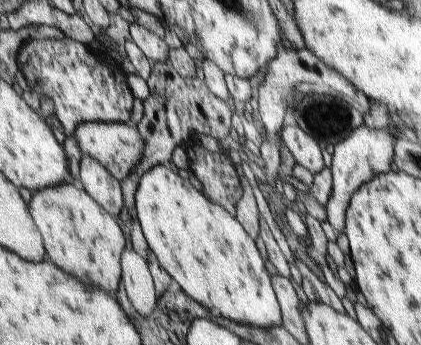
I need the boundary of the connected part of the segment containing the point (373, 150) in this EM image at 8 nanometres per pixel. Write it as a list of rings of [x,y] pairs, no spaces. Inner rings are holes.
[[[363,123],[358,129],[334,147],[332,156],[331,174],[333,175],[333,190],[326,204],[327,219],[337,234],[345,231],[347,223],[347,211],[354,199],[354,194],[365,183],[370,182],[378,174],[388,174],[392,167],[392,139],[390,133],[384,130],[373,130]]]

